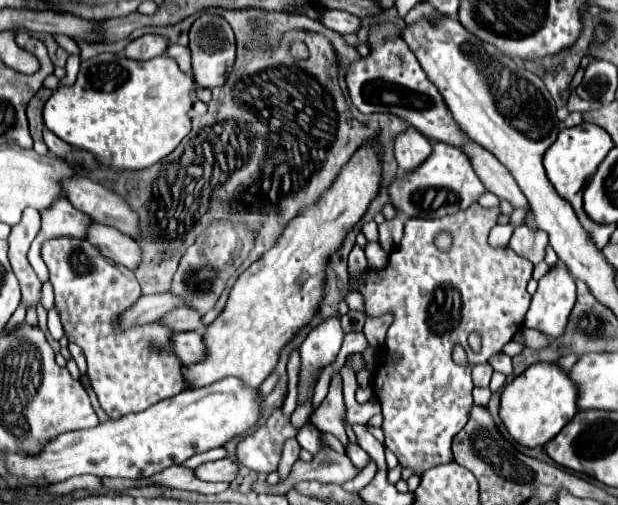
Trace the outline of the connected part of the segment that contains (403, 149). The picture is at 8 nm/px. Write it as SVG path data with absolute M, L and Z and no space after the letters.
M408 127L406 131L398 133L394 139L394 155L402 171L416 169L430 155L430 151L430 141L414 127Z

